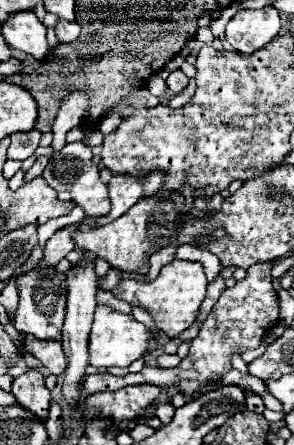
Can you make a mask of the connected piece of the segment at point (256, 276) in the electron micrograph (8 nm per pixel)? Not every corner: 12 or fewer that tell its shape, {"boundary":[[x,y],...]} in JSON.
{"boundary":[[270,262],[222,292],[176,368],[86,376],[82,392],[134,384],[198,398],[278,324]]}

